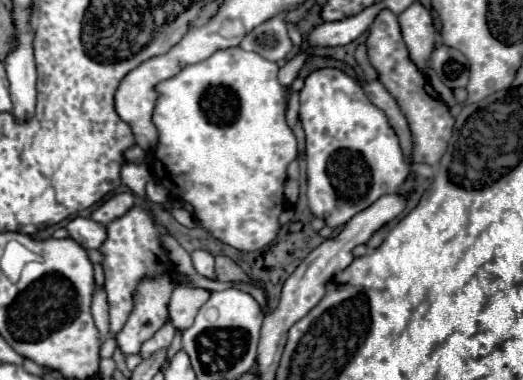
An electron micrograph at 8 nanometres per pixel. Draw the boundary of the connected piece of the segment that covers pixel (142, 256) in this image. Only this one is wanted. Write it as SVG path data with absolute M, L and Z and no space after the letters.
M133 205L121 219L115 219L107 225L107 239L101 245L103 255L103 273L105 273L105 291L109 303L109 319L111 319L111 333L119 333L125 325L127 317L133 311L133 293L137 285L149 277L157 277L171 269L171 261L167 251L161 245L161 231L157 227L157 219L145 211L141 205Z

